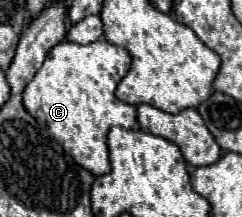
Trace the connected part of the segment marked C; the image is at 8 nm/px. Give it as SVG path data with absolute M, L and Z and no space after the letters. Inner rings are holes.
M99 38L91 44L59 42L47 54L35 78L23 90L23 106L55 138L63 150L93 176L111 170L107 132L111 126L133 128L137 122L137 108L115 98L115 88L131 66L131 56L125 48L109 44Z

